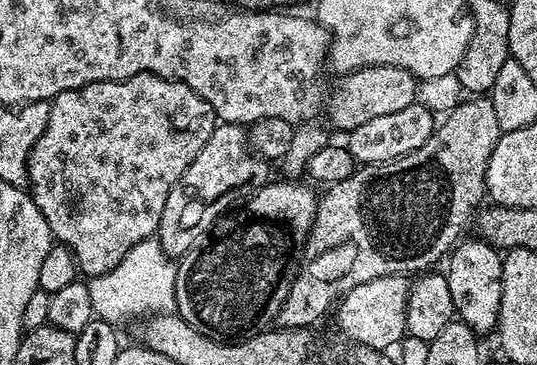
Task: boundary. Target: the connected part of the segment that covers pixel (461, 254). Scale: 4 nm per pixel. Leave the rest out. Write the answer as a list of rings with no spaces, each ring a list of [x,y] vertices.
[[[484,240],[476,241],[462,241],[460,244],[454,245],[447,258],[449,270],[444,271],[444,276],[451,288],[451,300],[456,317],[460,321],[466,322],[477,335],[485,336],[485,334],[492,335],[497,329],[499,304],[503,292],[501,283],[503,258],[498,247]]]

